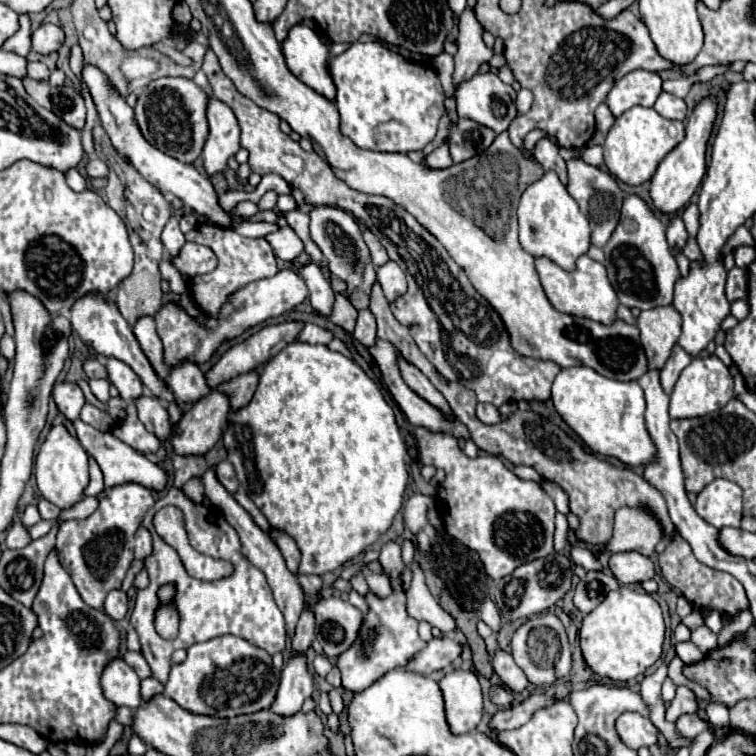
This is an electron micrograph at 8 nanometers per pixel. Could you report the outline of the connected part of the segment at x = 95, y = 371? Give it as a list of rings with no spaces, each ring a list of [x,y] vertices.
[[[86,359],[86,361],[84,361],[84,373],[86,373],[90,379],[94,379],[94,377],[106,379],[106,377],[108,377],[104,365],[102,365],[100,361],[96,361],[96,359]]]

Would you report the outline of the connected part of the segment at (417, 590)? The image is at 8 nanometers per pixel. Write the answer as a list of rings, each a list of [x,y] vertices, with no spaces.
[[[412,561],[410,571],[412,571],[412,583],[410,583],[410,589],[406,591],[408,613],[419,622],[428,621],[443,634],[449,634],[456,630],[455,620],[438,605],[436,598],[432,597],[432,593],[428,591],[420,563]]]

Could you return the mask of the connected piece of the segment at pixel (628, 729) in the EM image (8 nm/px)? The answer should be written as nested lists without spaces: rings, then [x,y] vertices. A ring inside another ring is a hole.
[[[622,713],[616,721],[616,731],[622,739],[624,745],[630,749],[640,749],[640,747],[650,747],[658,741],[658,729],[654,723],[638,713]]]

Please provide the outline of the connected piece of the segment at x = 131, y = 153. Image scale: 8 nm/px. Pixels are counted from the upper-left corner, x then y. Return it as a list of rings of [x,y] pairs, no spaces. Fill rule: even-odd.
[[[84,65],[84,71],[82,71],[82,81],[88,85],[90,89],[90,95],[96,103],[96,109],[98,109],[98,115],[100,115],[100,121],[102,121],[102,127],[104,131],[108,133],[112,145],[116,147],[118,153],[122,153],[124,157],[130,159],[130,163],[134,165],[134,169],[148,181],[152,183],[156,189],[160,189],[162,193],[172,193],[176,195],[184,205],[188,205],[192,211],[196,211],[198,215],[204,215],[210,223],[214,225],[222,225],[224,229],[232,229],[232,221],[238,219],[238,221],[244,221],[248,217],[254,217],[258,213],[258,207],[250,201],[242,201],[238,203],[232,211],[224,211],[218,203],[218,193],[214,191],[212,183],[208,181],[206,175],[198,173],[192,165],[186,165],[162,151],[158,151],[156,147],[152,147],[140,133],[138,125],[134,123],[134,111],[132,107],[126,105],[126,101],[116,95],[116,91],[108,85],[106,81],[106,75],[94,67],[94,65]]]

